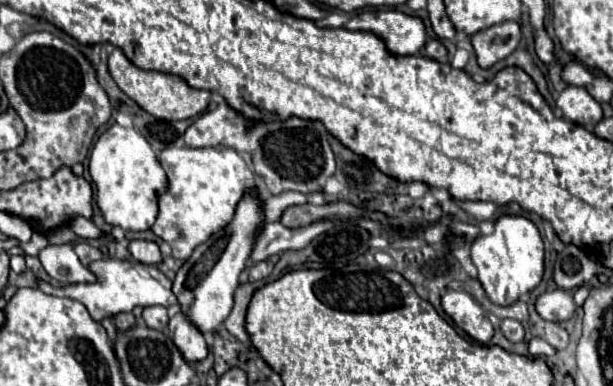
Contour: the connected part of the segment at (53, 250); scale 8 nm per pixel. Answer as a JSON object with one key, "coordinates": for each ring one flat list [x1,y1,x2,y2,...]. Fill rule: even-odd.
{"coordinates":[[49,244,39,250,37,256,47,270,47,274,61,284,75,284,75,282,93,282,93,274,79,262,73,246,69,244]]}

